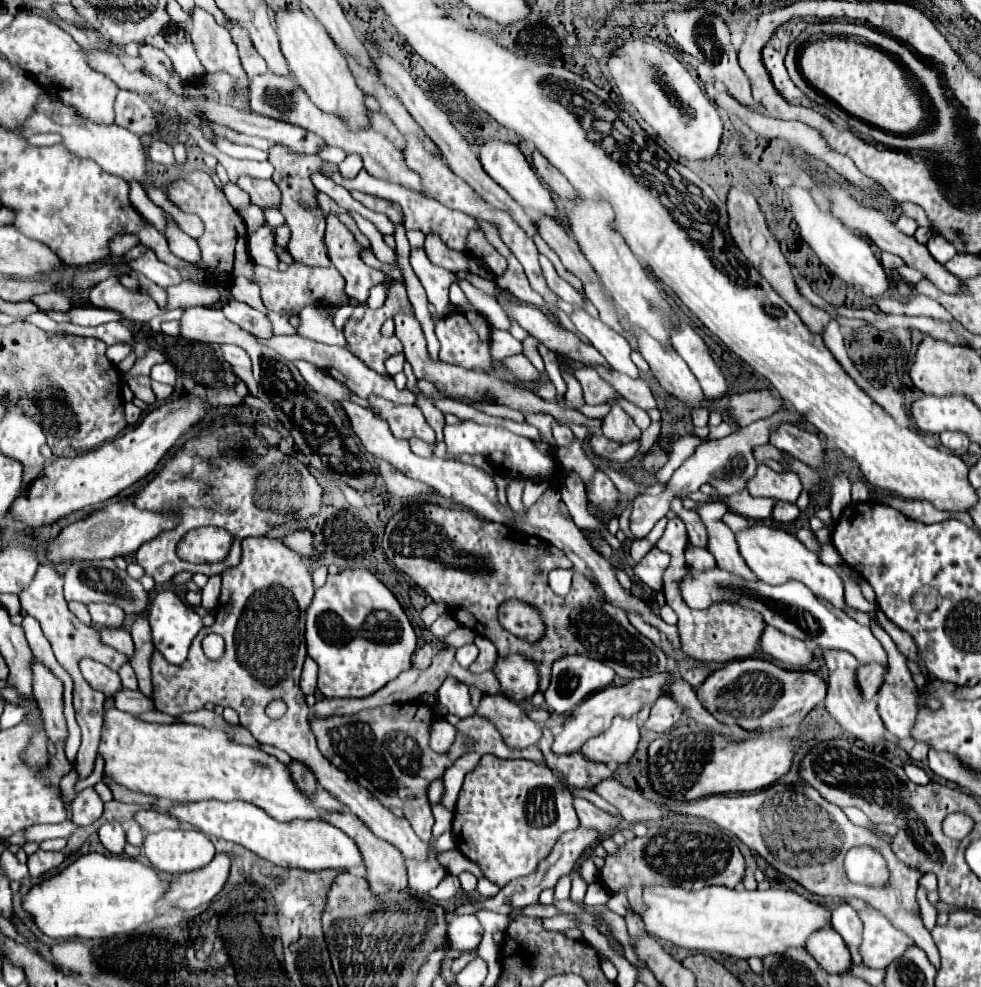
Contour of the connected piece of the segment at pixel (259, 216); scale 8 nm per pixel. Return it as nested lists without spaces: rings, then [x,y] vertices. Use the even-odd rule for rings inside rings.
[[[249,205],[245,211],[243,211],[243,221],[247,225],[247,233],[255,233],[255,229],[259,229],[263,223],[265,223],[265,217],[263,217],[263,211],[259,211],[255,205]]]

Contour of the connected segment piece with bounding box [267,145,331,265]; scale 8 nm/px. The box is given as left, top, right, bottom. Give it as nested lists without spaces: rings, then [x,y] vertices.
[[[273,145],[269,149],[269,159],[267,161],[275,167],[271,179],[277,183],[277,187],[283,193],[279,211],[283,213],[283,217],[287,221],[287,227],[291,229],[291,239],[287,243],[287,251],[291,253],[291,257],[295,261],[301,261],[301,263],[307,263],[307,265],[331,265],[331,261],[327,259],[327,251],[323,251],[323,223],[325,223],[325,217],[317,211],[307,211],[307,205],[319,207],[317,189],[311,181],[311,175],[313,173],[323,173],[327,161],[323,161],[317,155],[299,157],[299,155],[293,155],[293,153],[289,153],[287,149],[283,149],[279,145]]]

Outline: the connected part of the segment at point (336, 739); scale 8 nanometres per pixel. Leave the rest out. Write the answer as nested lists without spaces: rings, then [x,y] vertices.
[[[411,701],[405,705],[381,705],[363,709],[355,715],[333,715],[325,719],[311,715],[311,731],[317,739],[319,751],[335,767],[371,791],[379,803],[383,803],[383,807],[399,807],[403,817],[411,823],[415,835],[419,835],[423,841],[429,841],[433,813],[427,803],[427,785],[433,779],[443,777],[445,769],[449,769],[451,763],[463,753],[465,745],[463,735],[457,735],[449,753],[433,753],[429,749],[431,721],[431,707],[421,701]]]

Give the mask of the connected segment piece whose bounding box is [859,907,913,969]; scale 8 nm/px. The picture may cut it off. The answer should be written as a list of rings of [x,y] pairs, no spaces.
[[[875,907],[861,911],[859,917],[863,921],[861,955],[867,967],[885,969],[891,959],[895,959],[909,945],[913,945],[911,939],[907,939],[907,935],[903,935],[899,929],[895,929],[889,919]]]

